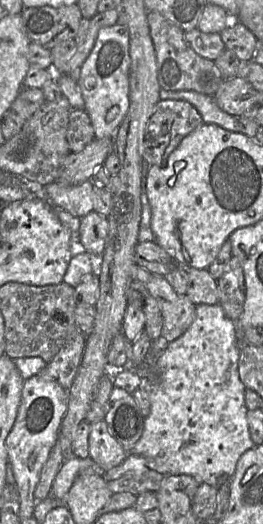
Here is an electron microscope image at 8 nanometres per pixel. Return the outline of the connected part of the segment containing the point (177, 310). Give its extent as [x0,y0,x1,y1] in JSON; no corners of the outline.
[132,265,196,342]

